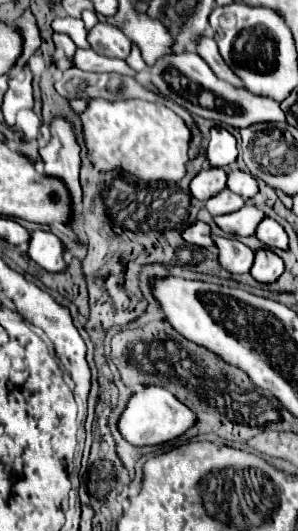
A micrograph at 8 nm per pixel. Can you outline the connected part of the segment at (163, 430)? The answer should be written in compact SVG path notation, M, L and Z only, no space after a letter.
M146 386L142 392L132 394L124 412L118 418L118 430L122 438L134 446L156 446L174 440L190 426L194 426L194 412L160 386Z

